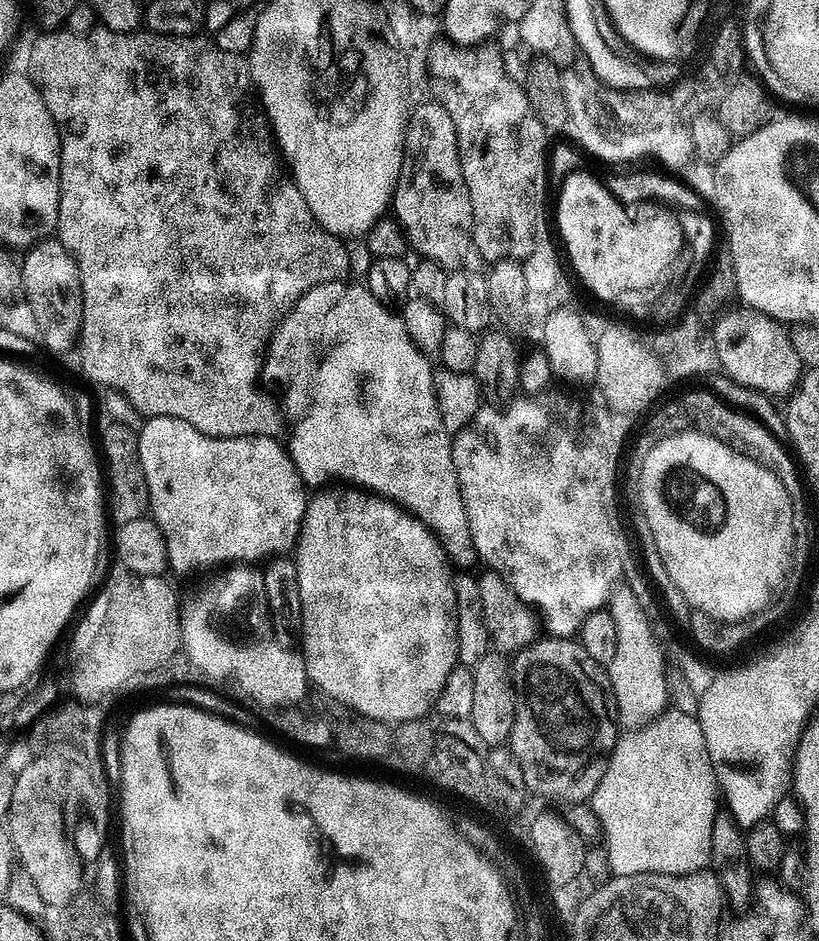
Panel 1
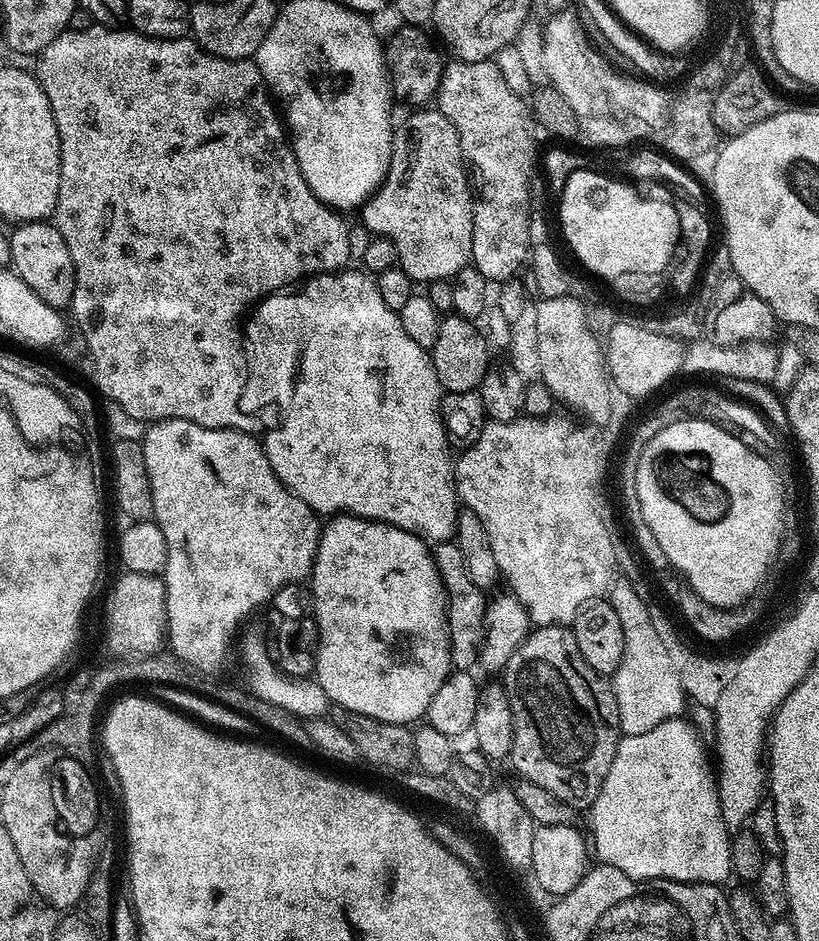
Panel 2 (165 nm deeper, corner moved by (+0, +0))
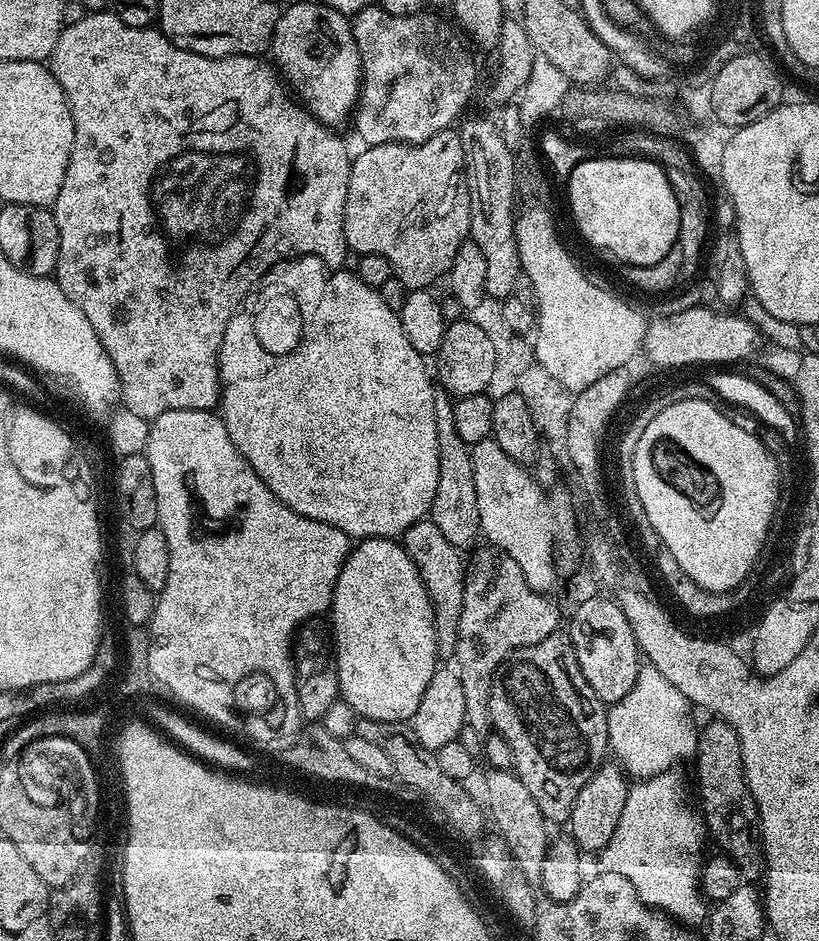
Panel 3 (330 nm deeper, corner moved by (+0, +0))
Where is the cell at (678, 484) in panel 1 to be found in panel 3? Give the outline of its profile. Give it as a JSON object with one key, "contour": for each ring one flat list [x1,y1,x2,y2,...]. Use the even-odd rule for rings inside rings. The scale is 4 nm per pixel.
{"contour":[[684,400,684,401,672,401,670,406,666,406,661,412,652,419,650,426,646,426,646,430,642,430,642,438,638,438,637,449,634,450,633,456,633,482,636,484,636,490,638,498,641,500,642,510,645,511,645,516,650,520,650,526,654,526,657,536,663,537,666,542,666,550,670,550,674,554,675,560,680,560,680,565,683,568,688,568,694,582,700,583,704,587,704,590,718,590,719,588,728,588,728,584,736,584,736,580,740,580,740,576,744,576,744,568,748,568,748,564,752,564,752,556,756,556,756,548,760,548,760,536,764,536,764,528,768,528,768,516,772,516,772,500,777,500,782,494,782,488,780,488,780,468,776,465,777,457,773,453,768,451,766,446,762,446,761,437,755,432,747,432,740,424,735,424,730,417,724,412,719,412,715,408,715,403,712,400]]}

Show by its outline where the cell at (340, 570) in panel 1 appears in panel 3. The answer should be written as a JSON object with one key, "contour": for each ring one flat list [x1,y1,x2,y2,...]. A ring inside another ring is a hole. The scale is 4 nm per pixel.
{"contour":[[372,536,349,551,334,586,331,616,330,635,336,649,336,677,342,699,356,711,357,717,365,720,395,724,411,721,426,685,436,672,438,657,432,603,403,543,386,536]]}

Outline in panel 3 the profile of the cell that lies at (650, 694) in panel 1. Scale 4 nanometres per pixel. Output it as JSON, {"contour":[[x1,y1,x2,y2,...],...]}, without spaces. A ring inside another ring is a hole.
{"contour":[[641,667,630,694,608,708,608,746,611,755,625,773,636,780,648,780,651,776,673,771,677,767,675,764,680,764,683,760,691,761,696,755,698,728,697,725,692,725,692,712,694,713,693,705,688,703,682,690,677,690,665,676,658,674,656,668]]}

